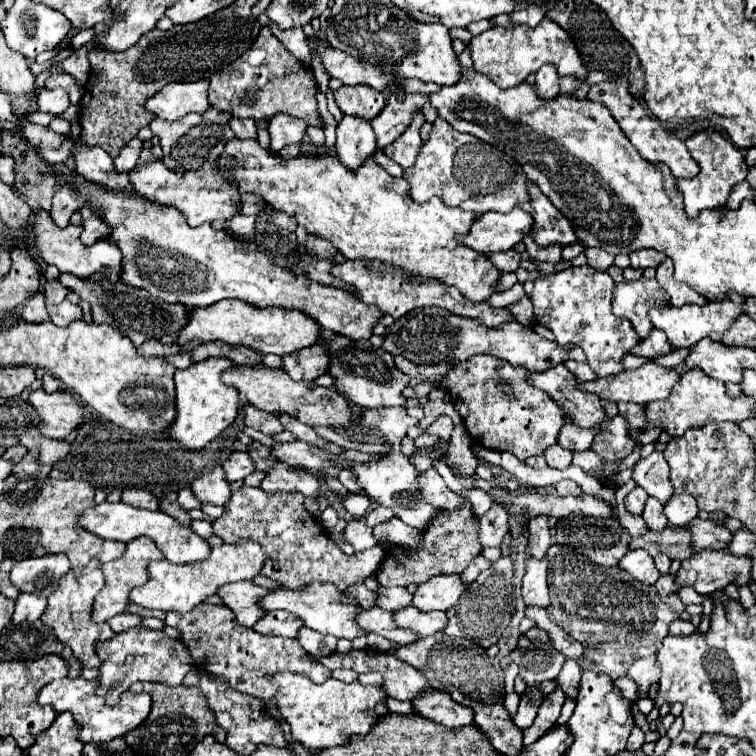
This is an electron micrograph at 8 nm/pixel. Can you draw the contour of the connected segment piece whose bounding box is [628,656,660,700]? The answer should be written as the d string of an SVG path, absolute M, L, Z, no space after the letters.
M646 656L636 660L630 670L628 670L628 678L632 678L638 684L638 698L648 698L648 690L652 684L658 682L658 668L654 664L654 656Z

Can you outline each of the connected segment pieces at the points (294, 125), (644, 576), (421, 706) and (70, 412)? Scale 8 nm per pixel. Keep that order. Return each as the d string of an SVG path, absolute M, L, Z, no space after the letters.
M276 114L268 120L268 132L270 132L270 148L282 150L284 146L302 140L302 134L306 132L306 124L294 116Z
M628 550L624 558L618 562L618 566L648 586L652 586L660 578L660 572L656 570L654 560L644 550Z
M426 690L412 700L412 708L418 716L444 724L448 728L460 728L462 724L472 724L474 714L468 706L462 706L452 700L450 692Z
M32 390L28 404L40 416L38 430L54 440L64 440L84 418L82 406L68 392L46 394L44 390Z

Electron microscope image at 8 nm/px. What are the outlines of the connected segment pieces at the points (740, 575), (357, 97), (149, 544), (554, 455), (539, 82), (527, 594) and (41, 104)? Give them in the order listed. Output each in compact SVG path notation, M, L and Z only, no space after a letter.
M706 550L682 560L676 574L678 586L692 586L702 596L722 590L730 582L750 582L750 558L734 556L724 550Z
M366 84L342 86L342 88L334 90L334 98L336 98L338 108L344 114L364 116L366 120L372 120L382 110L382 106L386 104L384 94L366 86Z
M142 536L142 538L134 538L132 542L128 542L126 544L126 552L122 554L122 558L118 558L118 560L108 562L108 564L102 566L106 582L104 582L104 588L98 592L98 596L94 600L92 620L94 622L106 622L112 616L122 614L126 610L126 606L128 606L128 592L130 592L130 588L140 586L140 584L144 584L148 580L148 576L146 576L146 564L150 560L160 560L160 558L162 558L162 552L158 552L156 544L150 538Z
M554 444L554 446L546 448L544 458L546 458L546 462L548 462L550 468L560 468L560 470L564 470L564 468L570 466L572 452L570 452L570 450L564 450L560 444Z
M544 64L536 74L536 88L542 98L554 98L560 92L560 76L554 64Z
M528 558L526 560L526 574L522 580L522 596L528 606L542 606L546 608L550 604L548 600L548 562Z
M42 88L36 96L36 106L40 112L48 112L48 114L62 114L68 106L70 106L70 100L68 100L68 92L62 90L62 88L56 88L56 90L48 90L48 88Z

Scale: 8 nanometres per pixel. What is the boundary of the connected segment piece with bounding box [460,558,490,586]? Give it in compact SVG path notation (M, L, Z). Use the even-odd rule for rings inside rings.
M476 558L476 562L474 564L470 564L462 574L460 574L460 578L462 578L462 582L468 586L470 582L474 582L476 578L478 578L478 574L482 572L482 570L486 570L486 568L490 568L490 564L486 564L486 562L478 562L478 558Z

